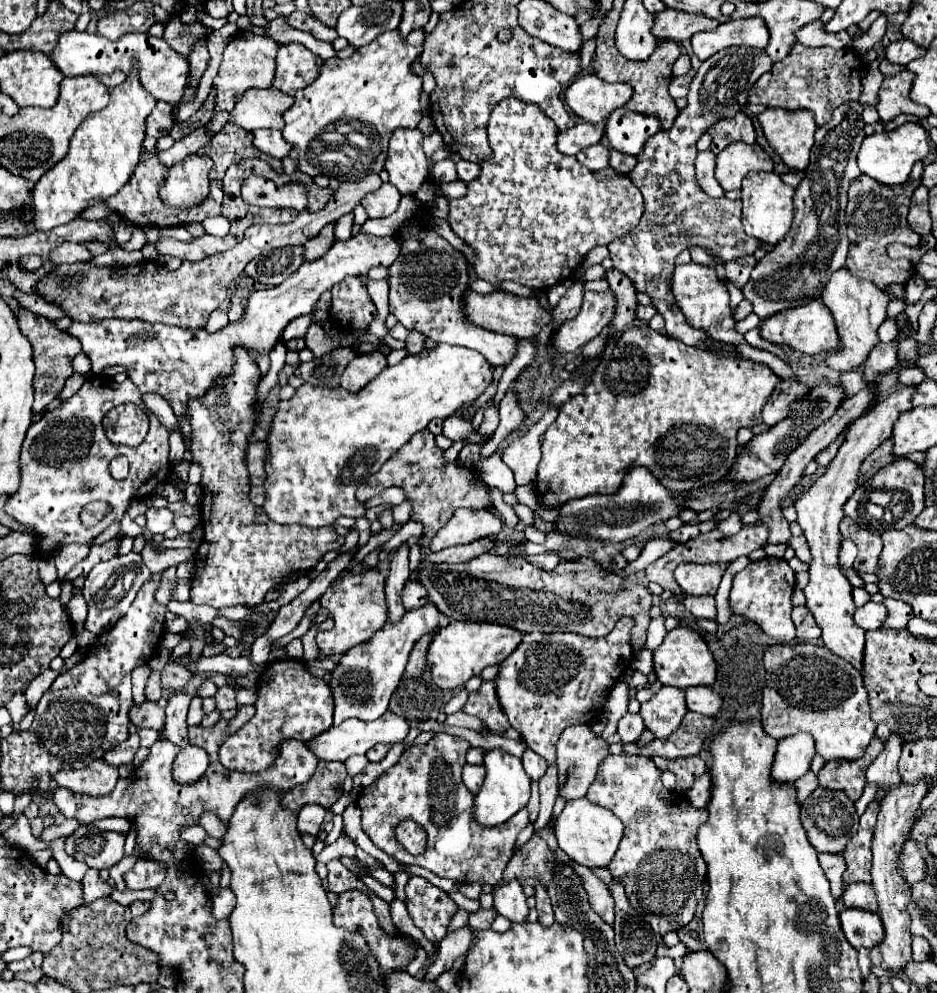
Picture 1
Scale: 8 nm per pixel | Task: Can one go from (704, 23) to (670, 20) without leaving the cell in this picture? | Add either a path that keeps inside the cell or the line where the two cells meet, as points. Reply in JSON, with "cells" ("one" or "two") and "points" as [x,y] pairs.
{"cells":"one","points":[[695,20],[679,25]]}

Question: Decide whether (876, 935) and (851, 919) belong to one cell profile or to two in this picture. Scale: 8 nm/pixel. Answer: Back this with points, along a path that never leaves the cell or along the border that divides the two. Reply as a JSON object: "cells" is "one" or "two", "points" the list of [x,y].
{"cells":"one","points":[[867,925]]}

